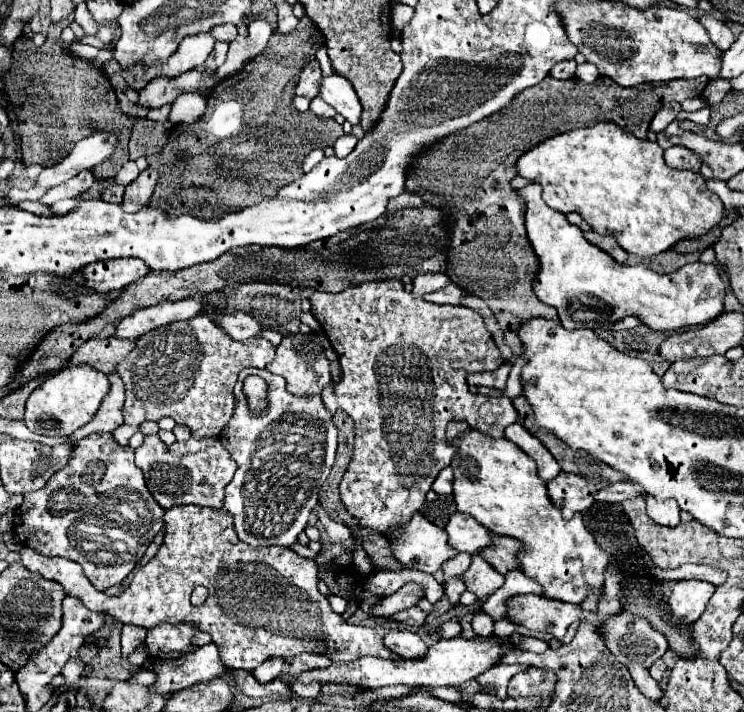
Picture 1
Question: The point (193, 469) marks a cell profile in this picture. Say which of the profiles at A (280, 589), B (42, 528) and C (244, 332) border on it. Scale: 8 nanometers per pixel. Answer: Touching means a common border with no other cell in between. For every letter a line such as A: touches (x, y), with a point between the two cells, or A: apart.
A: touches (194, 505)
B: touches (145, 482)
C: apart

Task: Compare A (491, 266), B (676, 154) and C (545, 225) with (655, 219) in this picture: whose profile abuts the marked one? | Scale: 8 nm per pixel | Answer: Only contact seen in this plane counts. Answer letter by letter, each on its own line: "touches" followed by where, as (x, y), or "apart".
A: touches (580, 128)
B: touches (676, 167)
C: touches (559, 210)

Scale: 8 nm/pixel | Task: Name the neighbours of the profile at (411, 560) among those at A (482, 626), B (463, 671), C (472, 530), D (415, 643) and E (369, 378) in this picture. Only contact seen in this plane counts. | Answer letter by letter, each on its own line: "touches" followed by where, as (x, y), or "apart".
A: apart
B: apart
C: touches (449, 541)
D: apart
E: touches (402, 523)

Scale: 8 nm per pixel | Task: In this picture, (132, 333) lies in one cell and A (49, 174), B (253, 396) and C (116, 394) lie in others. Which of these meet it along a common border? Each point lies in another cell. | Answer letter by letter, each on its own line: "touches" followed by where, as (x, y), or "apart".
A: apart
B: apart
C: apart

